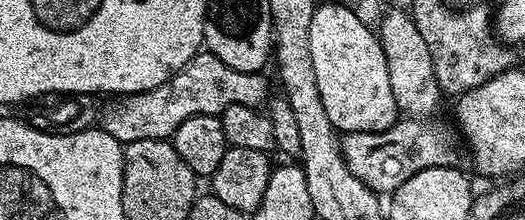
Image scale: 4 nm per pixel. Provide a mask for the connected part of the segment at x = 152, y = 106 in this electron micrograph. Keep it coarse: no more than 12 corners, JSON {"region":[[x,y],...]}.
{"region":[[200,52],[165,84],[111,96],[97,126],[171,140],[189,116],[268,101],[262,73]]}

